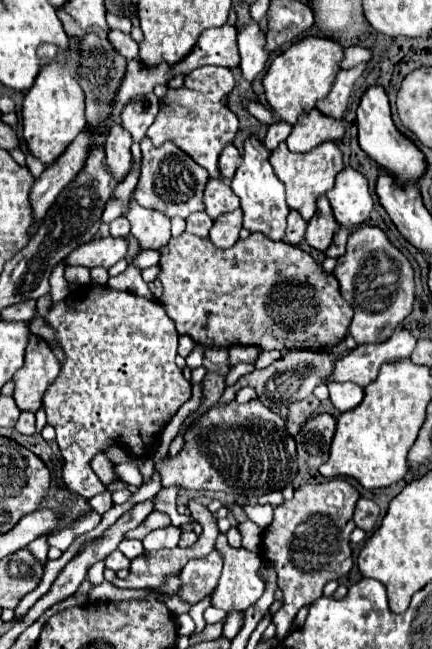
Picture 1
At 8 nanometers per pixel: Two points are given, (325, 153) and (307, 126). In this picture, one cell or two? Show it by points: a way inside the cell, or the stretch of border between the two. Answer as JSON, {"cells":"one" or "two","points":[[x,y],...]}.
{"cells":"two","points":[[286,141],[288,148],[291,151],[297,153],[311,152],[314,148],[317,148],[320,144],[323,144],[327,141],[338,142]]}

